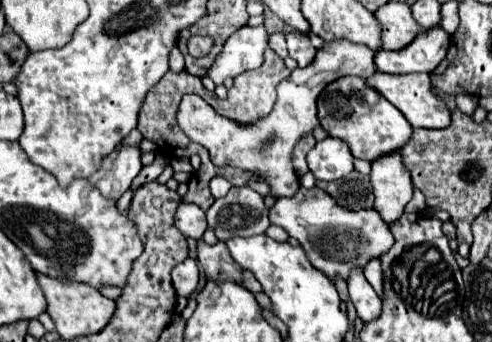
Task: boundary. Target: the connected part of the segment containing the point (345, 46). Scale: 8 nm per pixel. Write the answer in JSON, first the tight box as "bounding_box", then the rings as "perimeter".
{"bounding_box":[179,41,375,197],"perimeter":[[[337,41],[337,43],[325,43],[311,65],[297,67],[285,81],[277,87],[277,101],[273,111],[267,115],[267,119],[261,119],[249,127],[241,127],[239,123],[233,123],[231,119],[225,119],[221,115],[215,115],[215,111],[199,97],[199,95],[185,95],[179,105],[179,125],[185,131],[185,135],[191,141],[197,141],[199,145],[207,147],[211,153],[211,159],[215,165],[231,165],[239,169],[259,171],[265,181],[271,185],[273,197],[283,195],[295,195],[299,185],[299,177],[291,165],[291,151],[295,143],[301,139],[303,133],[313,131],[319,125],[317,119],[317,97],[319,93],[335,79],[345,75],[359,75],[363,79],[371,77],[375,73],[373,63],[375,53],[369,51],[365,45],[349,43],[349,41]]]}

